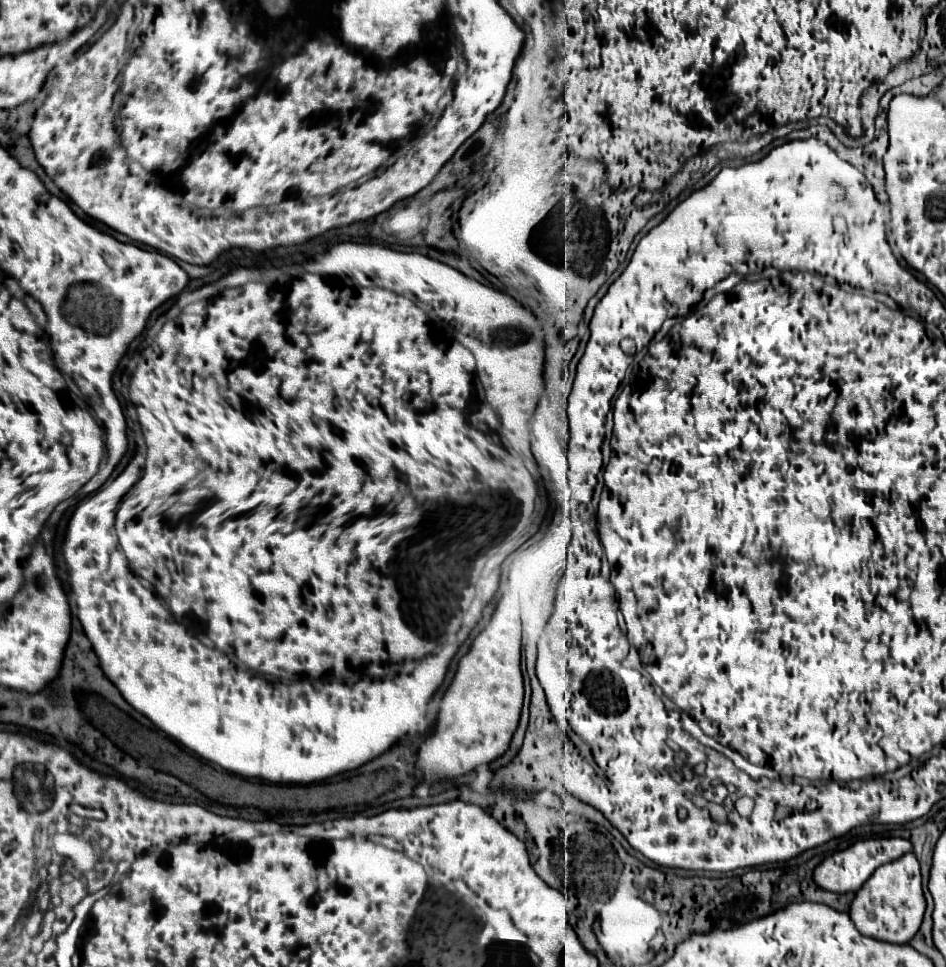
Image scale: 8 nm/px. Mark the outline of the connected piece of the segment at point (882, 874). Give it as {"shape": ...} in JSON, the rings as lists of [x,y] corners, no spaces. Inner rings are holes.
{"shape":[[[907,854],[907,858],[899,858],[899,862],[891,862],[881,866],[853,898],[849,906],[849,918],[857,926],[863,936],[893,942],[893,944],[907,944],[919,930],[925,912],[925,898],[921,890],[921,874],[919,862],[915,854]]]}

